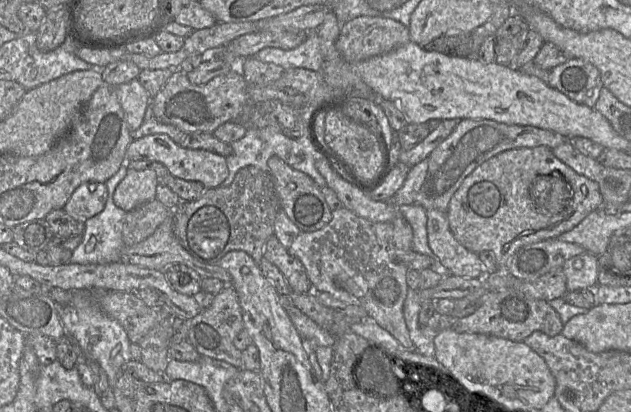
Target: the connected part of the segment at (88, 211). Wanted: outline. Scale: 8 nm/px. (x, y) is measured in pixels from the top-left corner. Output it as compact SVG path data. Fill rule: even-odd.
M86 182L76 188L63 209L71 217L85 222L104 209L106 200L105 183Z

